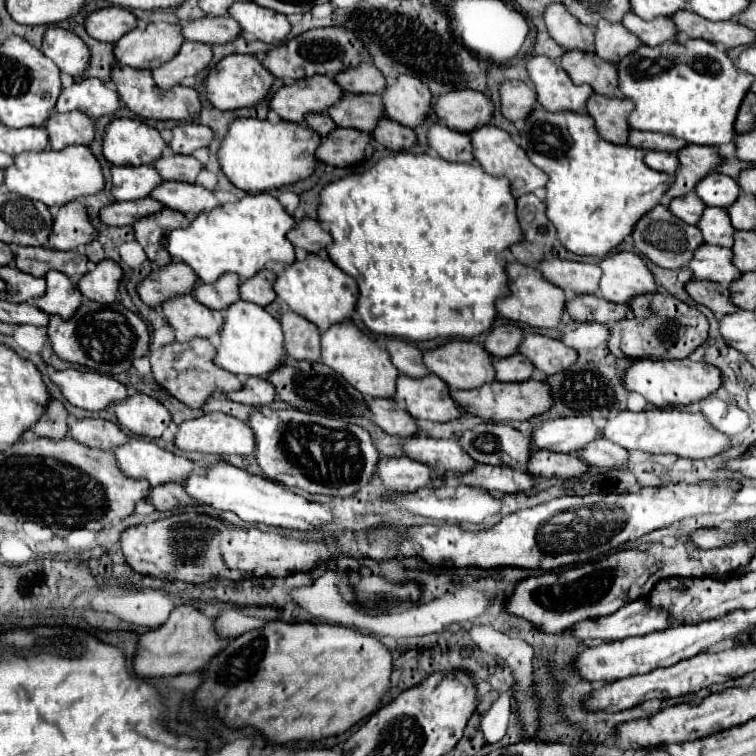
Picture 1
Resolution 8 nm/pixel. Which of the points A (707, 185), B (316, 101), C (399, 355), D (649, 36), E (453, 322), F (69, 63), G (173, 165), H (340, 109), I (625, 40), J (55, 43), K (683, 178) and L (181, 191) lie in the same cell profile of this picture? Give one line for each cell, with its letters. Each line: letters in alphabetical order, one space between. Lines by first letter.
A
B
C
D
E
F J
G
H
I
K
L

